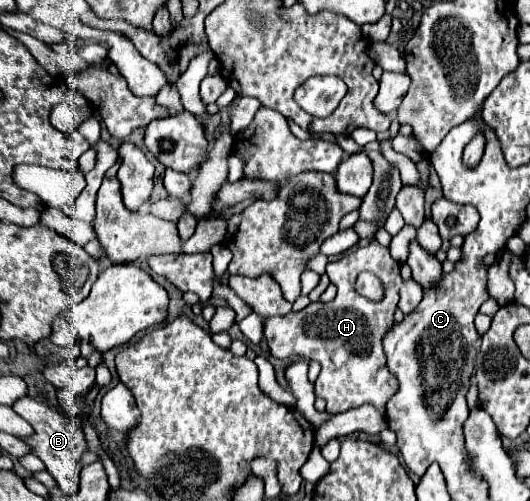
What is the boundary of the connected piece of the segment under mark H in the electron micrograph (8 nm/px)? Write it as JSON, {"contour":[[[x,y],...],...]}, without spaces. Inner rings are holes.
{"contour":[[[370,243],[354,253],[344,255],[340,261],[332,261],[326,267],[326,275],[338,287],[338,293],[328,303],[310,303],[302,311],[290,311],[282,317],[264,319],[264,337],[270,353],[278,359],[300,357],[306,361],[318,361],[322,365],[320,377],[316,379],[316,395],[326,401],[328,413],[342,413],[360,405],[384,407],[388,395],[396,391],[396,381],[386,367],[386,355],[382,351],[382,333],[394,323],[394,309],[398,305],[398,289],[402,283],[400,265],[392,259],[388,247]],[[362,271],[374,273],[384,289],[380,301],[370,301],[356,291],[356,277]],[[336,349],[348,349],[348,359],[336,369],[332,355]]]}

